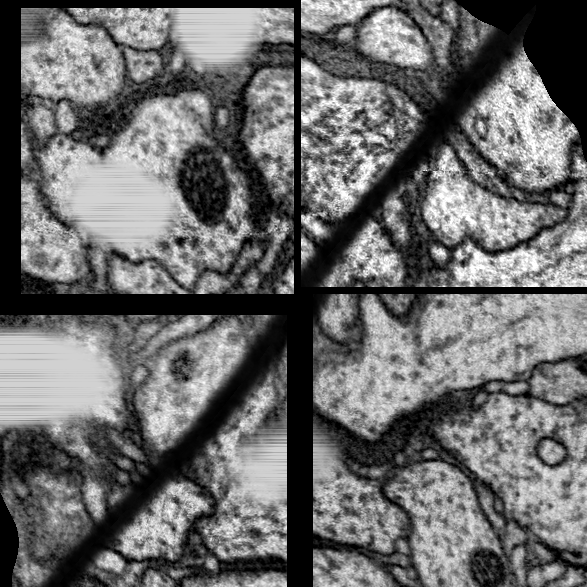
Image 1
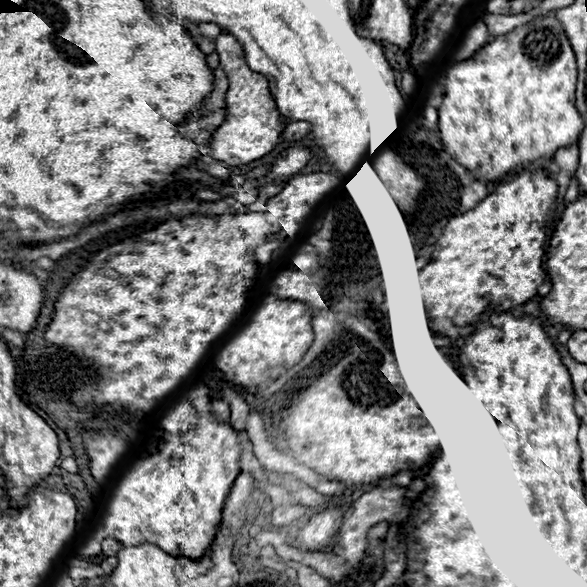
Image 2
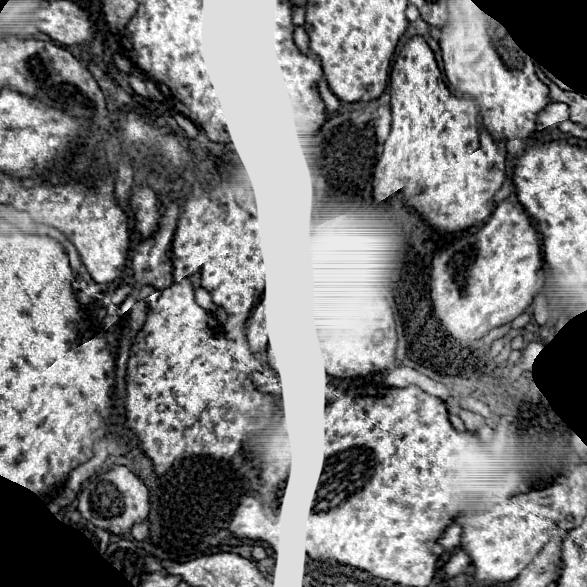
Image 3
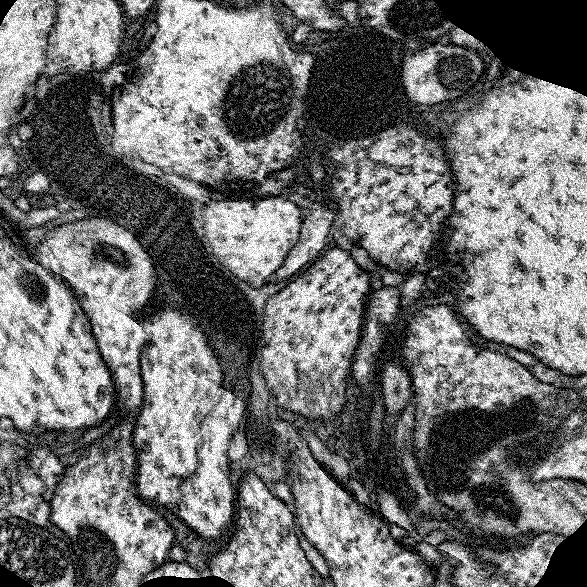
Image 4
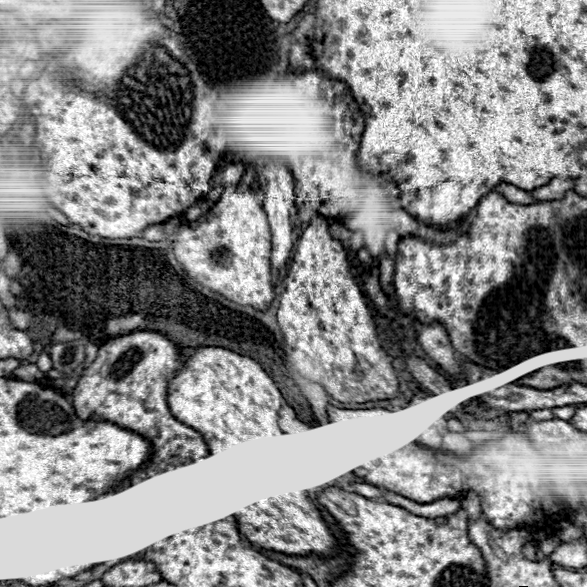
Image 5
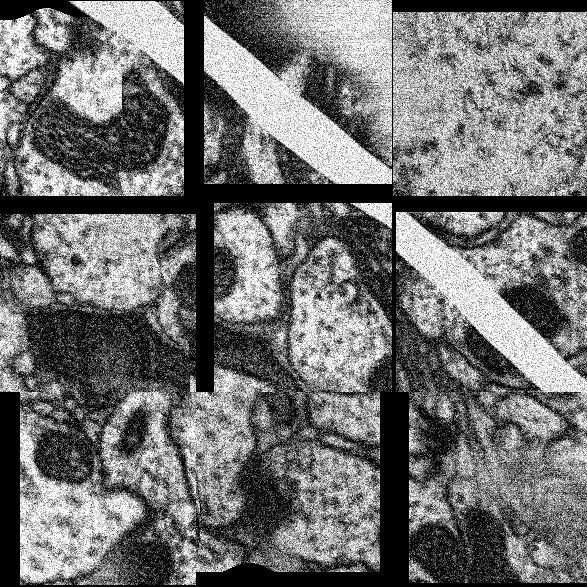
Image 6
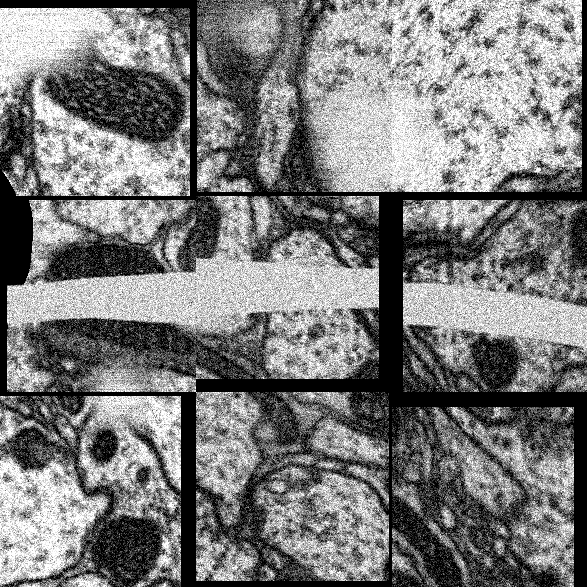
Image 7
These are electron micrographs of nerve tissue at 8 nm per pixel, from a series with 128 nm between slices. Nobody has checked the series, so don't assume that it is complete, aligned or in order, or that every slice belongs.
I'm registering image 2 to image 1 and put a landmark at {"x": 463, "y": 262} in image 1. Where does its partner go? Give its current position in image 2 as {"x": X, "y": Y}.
{"x": 284, "y": 119}

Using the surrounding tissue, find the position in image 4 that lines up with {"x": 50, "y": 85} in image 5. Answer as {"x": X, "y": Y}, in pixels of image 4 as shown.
{"x": 185, "y": 11}

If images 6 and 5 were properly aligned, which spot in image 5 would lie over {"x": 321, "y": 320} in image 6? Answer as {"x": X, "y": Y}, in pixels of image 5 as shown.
{"x": 300, "y": 316}

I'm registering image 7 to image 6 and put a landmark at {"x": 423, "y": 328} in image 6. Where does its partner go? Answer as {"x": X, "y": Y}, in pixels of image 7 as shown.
{"x": 439, "y": 342}

